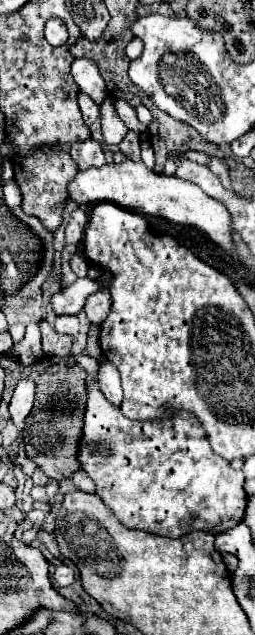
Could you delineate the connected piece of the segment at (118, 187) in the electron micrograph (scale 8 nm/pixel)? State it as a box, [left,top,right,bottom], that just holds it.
[69,161,237,253]

